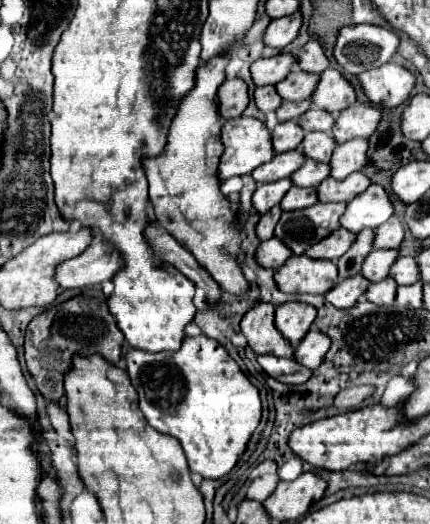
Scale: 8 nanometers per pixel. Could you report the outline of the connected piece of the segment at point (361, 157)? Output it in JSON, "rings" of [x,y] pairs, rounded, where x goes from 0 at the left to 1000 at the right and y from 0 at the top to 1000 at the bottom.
{"rings":[[[823,263],[781,279],[767,305],[767,317],[772,317],[767,336],[781,344],[795,344],[819,328],[842,324],[851,313],[856,313],[856,267]]]}

